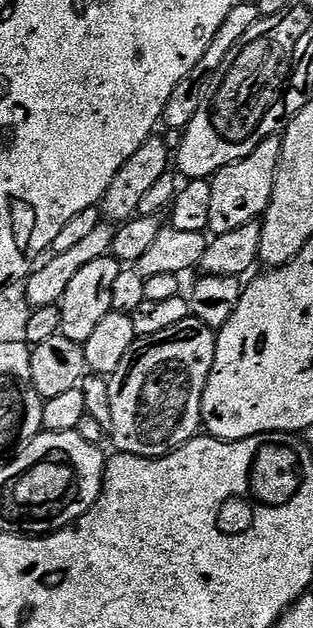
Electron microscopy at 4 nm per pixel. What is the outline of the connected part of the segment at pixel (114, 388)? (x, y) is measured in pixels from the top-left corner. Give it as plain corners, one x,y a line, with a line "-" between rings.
192,316
157,336
136,338
107,383
113,412
109,442
111,438
118,453
160,458
200,433
203,393
213,368
216,337
216,331

